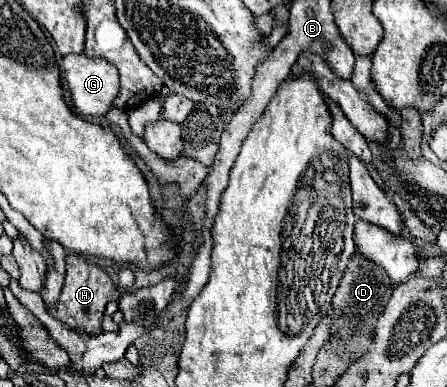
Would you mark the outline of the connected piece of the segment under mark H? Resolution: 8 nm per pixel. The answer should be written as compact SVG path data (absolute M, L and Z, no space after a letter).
M68 255L66 257L66 281L64 281L64 287L62 287L62 295L58 299L58 305L48 307L48 311L74 331L98 335L98 333L102 333L100 321L102 321L102 315L104 315L106 303L118 301L118 299L120 299L118 287L112 283L112 279L100 267L88 263L84 257Z

